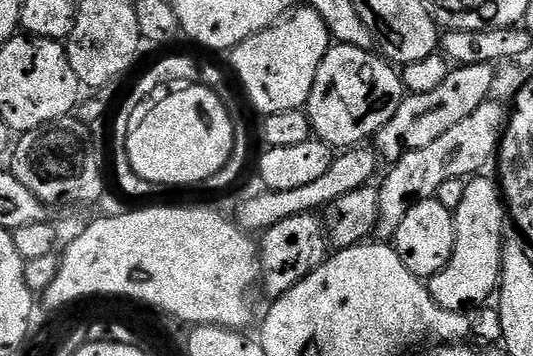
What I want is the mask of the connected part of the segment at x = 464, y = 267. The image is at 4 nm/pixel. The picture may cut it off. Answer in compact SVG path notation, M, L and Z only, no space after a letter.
M478 175L466 181L464 199L460 207L452 210L454 214L454 246L448 263L435 275L429 278L428 288L432 299L444 311L453 313L466 313L473 305L482 305L486 300L493 298L498 292L498 281L502 278L502 220L507 220L508 210L504 204L504 198L499 186L486 178L486 175Z

